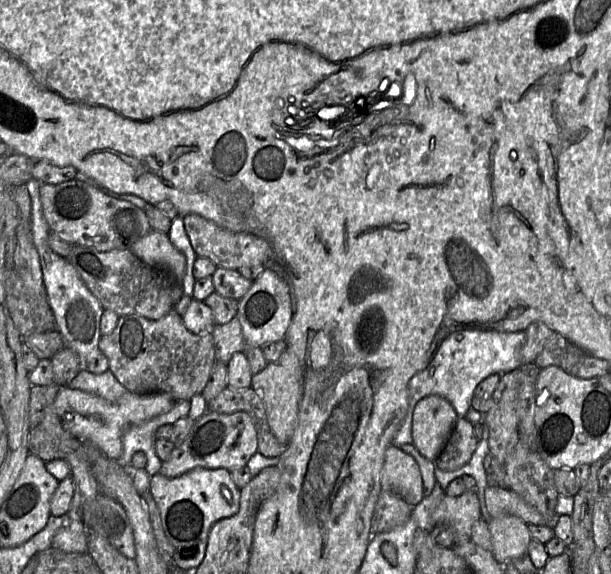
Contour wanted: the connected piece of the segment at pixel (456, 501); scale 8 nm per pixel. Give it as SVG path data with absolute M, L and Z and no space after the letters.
M465 491L460 496L445 495L432 513L435 526L449 523L456 534L454 546L471 540L473 525L482 518L481 505L477 493Z

